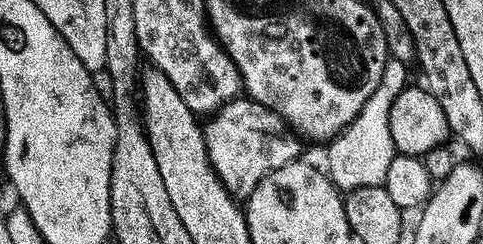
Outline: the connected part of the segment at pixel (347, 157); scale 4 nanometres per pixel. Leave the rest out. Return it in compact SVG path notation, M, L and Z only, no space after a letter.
M392 57L383 69L383 77L379 77L379 85L375 93L359 109L355 121L347 125L328 144L329 167L327 174L333 180L337 190L348 193L364 187L380 187L387 177L387 169L391 169L391 161L395 148L391 141L391 105L395 105L395 97L410 82L410 68L403 61L395 61Z

